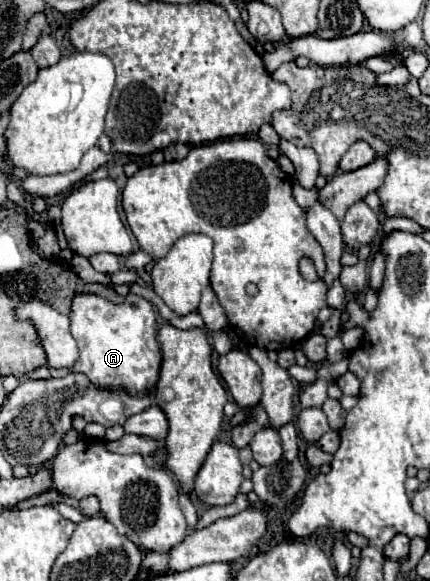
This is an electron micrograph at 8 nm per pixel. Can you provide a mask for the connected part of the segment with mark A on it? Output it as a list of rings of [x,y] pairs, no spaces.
[[[75,294],[71,300],[71,334],[79,346],[79,358],[73,372],[83,372],[99,388],[125,388],[135,396],[143,390],[155,390],[161,352],[157,344],[155,308],[141,296],[127,294],[123,304],[113,304],[97,294]]]

